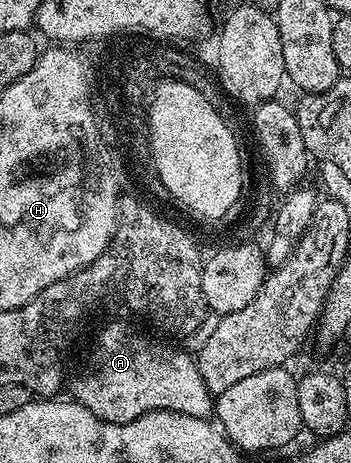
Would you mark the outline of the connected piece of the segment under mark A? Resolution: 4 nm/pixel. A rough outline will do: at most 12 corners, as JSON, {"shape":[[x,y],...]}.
{"shape":[[106,326],[71,400],[119,425],[211,418],[196,357]]}

